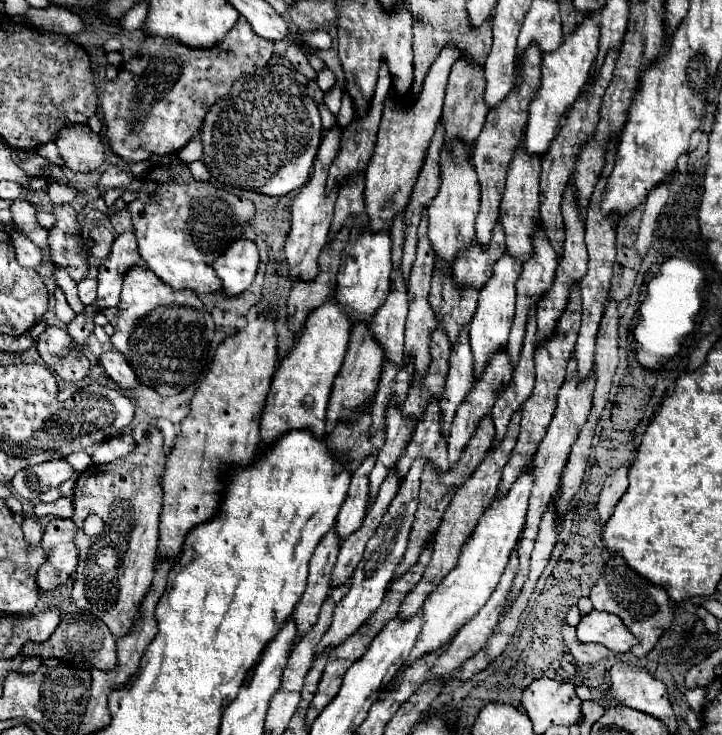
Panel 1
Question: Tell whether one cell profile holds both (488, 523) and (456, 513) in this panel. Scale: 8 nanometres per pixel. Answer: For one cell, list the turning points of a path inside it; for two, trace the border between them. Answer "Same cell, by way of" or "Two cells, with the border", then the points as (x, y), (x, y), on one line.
Two cells, with the border (435, 590), (447, 577), (447, 574), (456, 568), (464, 543), (467, 543), (468, 535), (473, 533), (483, 512), (498, 497)

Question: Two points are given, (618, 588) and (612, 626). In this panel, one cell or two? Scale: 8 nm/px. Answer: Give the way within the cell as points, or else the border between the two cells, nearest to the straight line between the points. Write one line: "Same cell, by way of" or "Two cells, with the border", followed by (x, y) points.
Two cells, with the border (594, 609), (619, 616), (623, 624), (629, 629), (629, 632), (639, 641), (639, 645), (631, 648), (630, 652)

